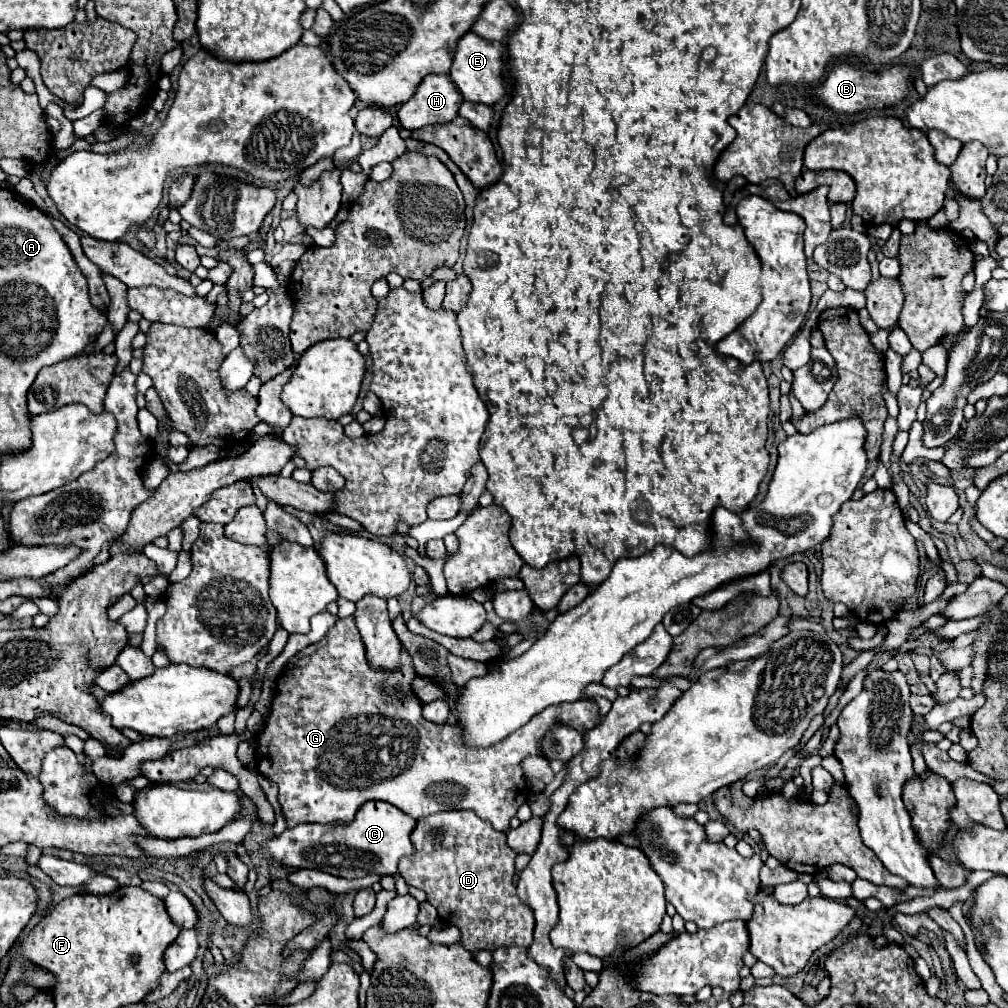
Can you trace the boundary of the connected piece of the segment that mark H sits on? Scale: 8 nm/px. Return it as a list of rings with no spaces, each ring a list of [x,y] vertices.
[[[430,74],[420,82],[416,94],[400,106],[398,120],[406,130],[428,124],[446,124],[458,116],[462,94],[448,74]]]

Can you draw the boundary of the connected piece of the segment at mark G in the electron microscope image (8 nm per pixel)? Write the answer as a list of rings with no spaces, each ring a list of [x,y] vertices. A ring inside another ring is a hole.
[[[352,616],[338,620],[320,642],[310,644],[288,660],[276,680],[272,714],[256,736],[254,758],[258,772],[280,788],[278,802],[288,828],[302,822],[348,822],[354,820],[364,802],[382,800],[394,804],[416,820],[446,810],[472,810],[496,830],[506,832],[510,830],[510,818],[516,816],[516,810],[528,800],[528,782],[522,772],[522,760],[526,756],[542,754],[542,740],[550,728],[562,724],[584,734],[602,720],[596,702],[584,698],[574,704],[558,704],[542,710],[530,724],[524,724],[518,732],[512,732],[502,740],[502,744],[482,749],[468,748],[462,743],[459,724],[432,724],[422,718],[422,704],[410,688],[414,678],[412,660],[404,648],[402,668],[398,668],[398,672],[372,670],[366,664],[362,638]]]

